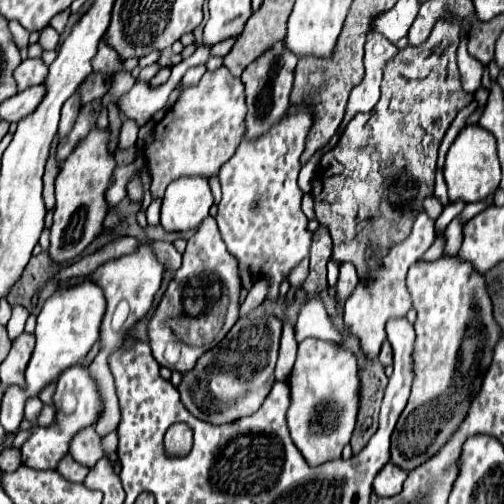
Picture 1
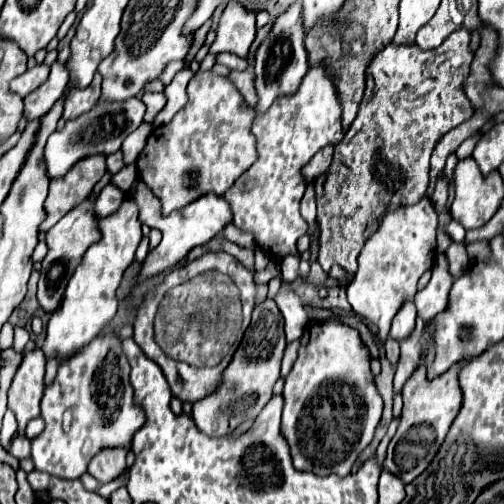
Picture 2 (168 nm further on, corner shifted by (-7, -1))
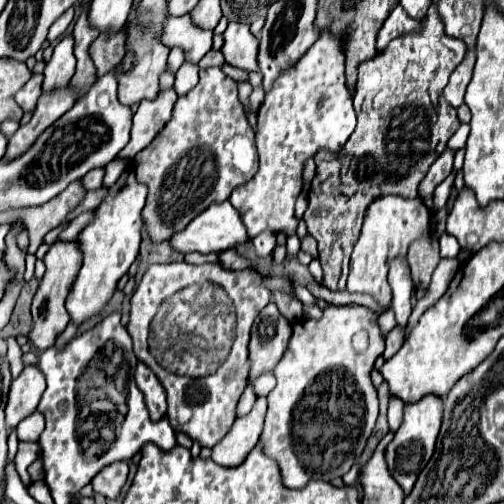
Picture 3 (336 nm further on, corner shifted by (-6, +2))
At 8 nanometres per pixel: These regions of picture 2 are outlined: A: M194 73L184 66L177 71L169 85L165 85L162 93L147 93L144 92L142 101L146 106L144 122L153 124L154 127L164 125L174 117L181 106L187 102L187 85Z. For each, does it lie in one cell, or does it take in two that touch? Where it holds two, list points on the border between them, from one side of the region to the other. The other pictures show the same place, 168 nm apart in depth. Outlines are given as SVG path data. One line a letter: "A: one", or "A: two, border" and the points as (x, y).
A: two, border (164, 92), (166, 102), (157, 112), (153, 123)

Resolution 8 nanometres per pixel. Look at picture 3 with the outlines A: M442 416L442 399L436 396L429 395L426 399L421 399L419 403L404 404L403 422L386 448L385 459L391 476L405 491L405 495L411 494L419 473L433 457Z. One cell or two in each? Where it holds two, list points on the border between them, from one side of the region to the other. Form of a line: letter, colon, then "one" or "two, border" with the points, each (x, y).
A: one

